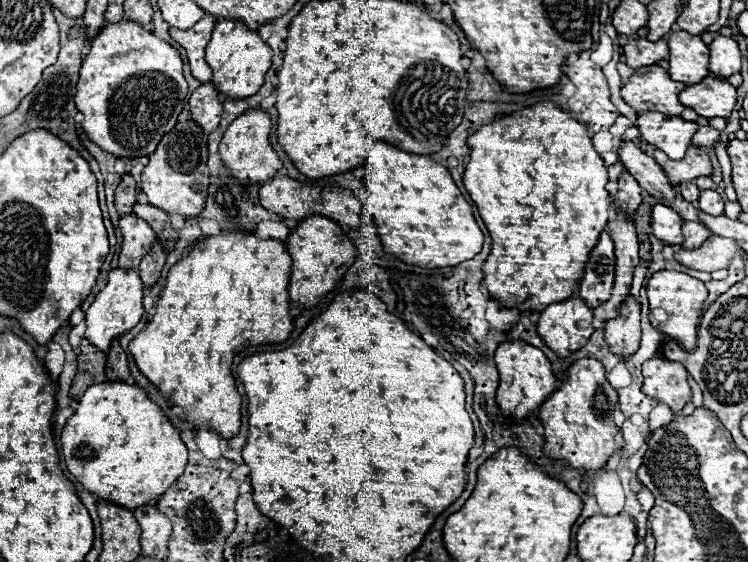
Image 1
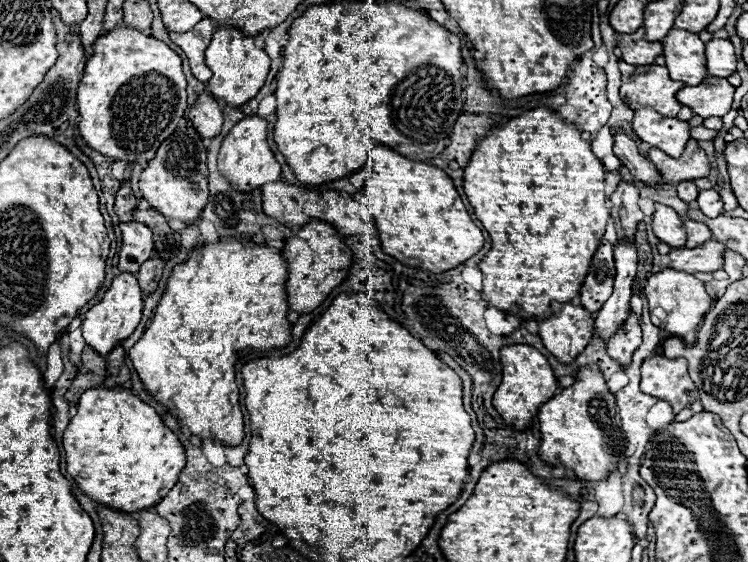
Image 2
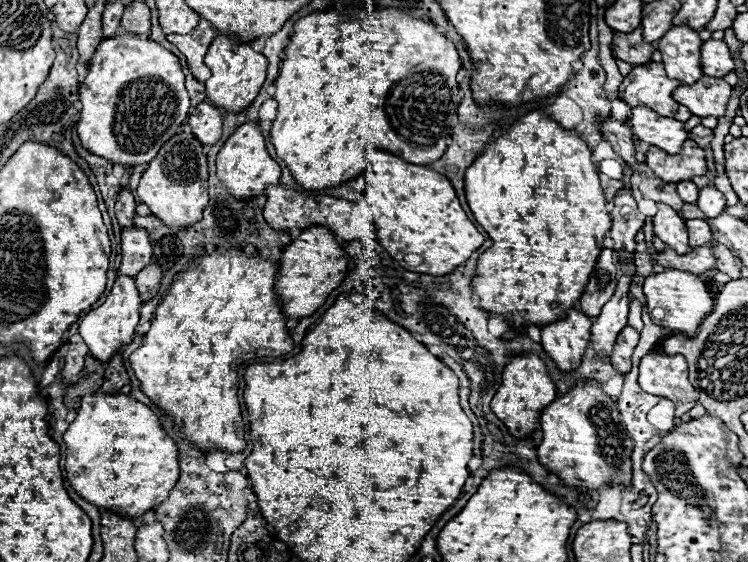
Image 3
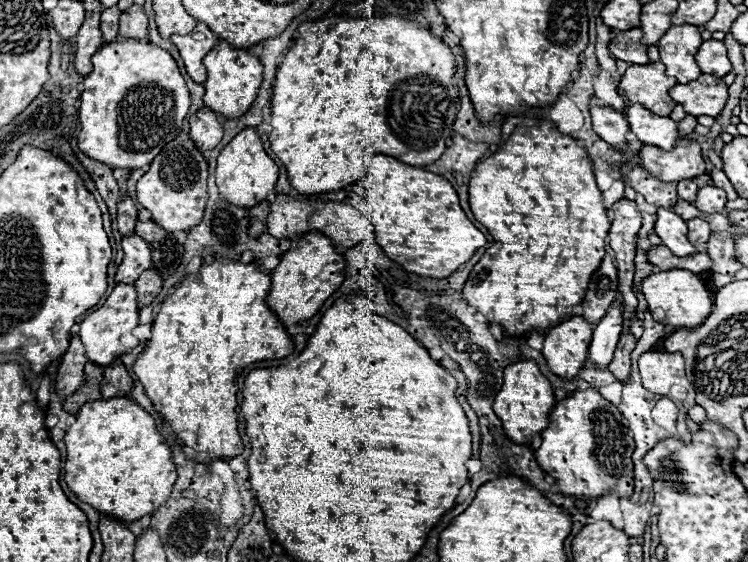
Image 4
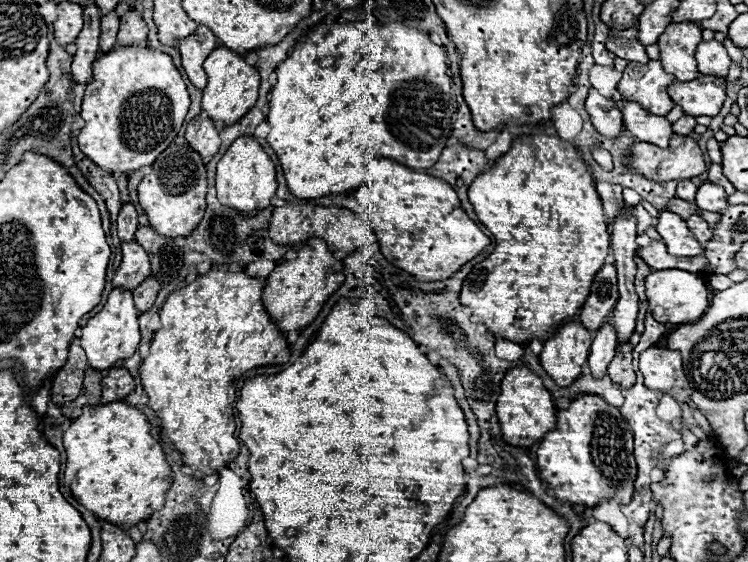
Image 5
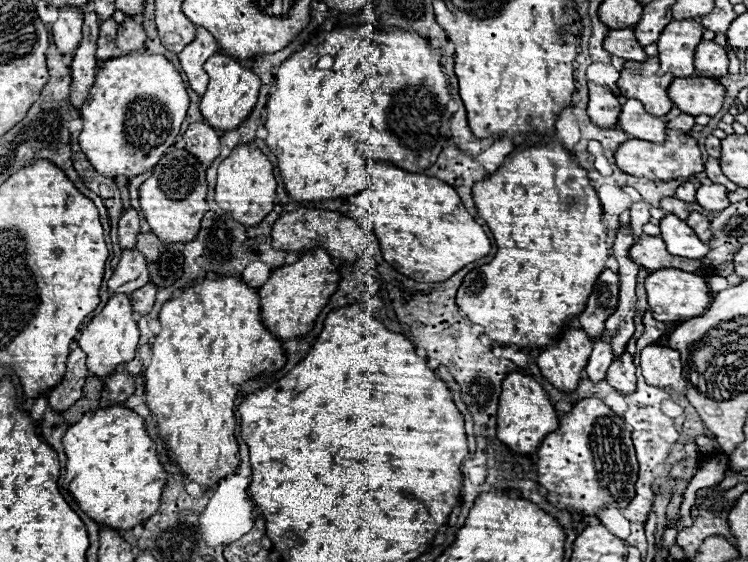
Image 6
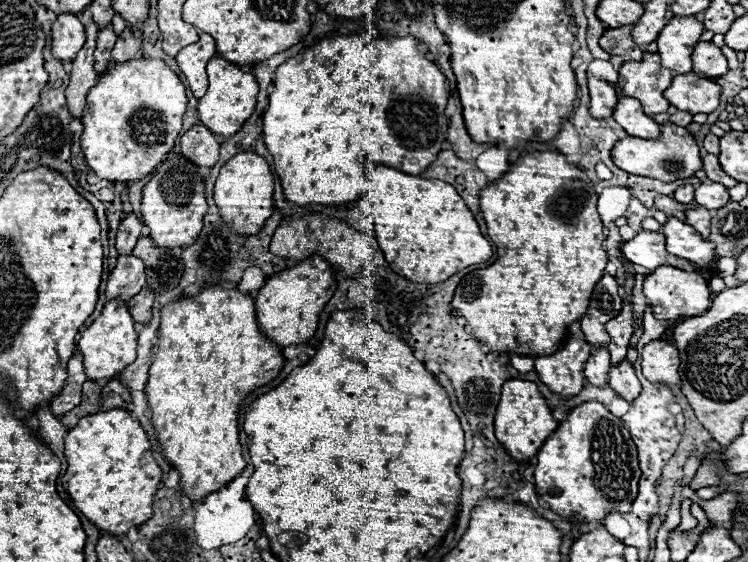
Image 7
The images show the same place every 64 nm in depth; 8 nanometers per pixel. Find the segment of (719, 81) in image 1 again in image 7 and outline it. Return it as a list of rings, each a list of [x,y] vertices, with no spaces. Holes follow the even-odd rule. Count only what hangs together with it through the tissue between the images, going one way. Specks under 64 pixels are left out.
[[[694,72],[678,74],[664,92],[666,100],[690,114],[710,114],[720,104],[720,86],[714,80],[698,78]]]

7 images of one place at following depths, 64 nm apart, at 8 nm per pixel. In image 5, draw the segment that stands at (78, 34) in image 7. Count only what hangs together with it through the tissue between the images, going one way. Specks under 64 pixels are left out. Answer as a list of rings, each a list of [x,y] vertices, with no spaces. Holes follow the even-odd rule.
[[[60,2],[58,4],[58,20],[54,22],[54,38],[56,42],[66,48],[76,42],[82,30],[82,6],[74,2]]]

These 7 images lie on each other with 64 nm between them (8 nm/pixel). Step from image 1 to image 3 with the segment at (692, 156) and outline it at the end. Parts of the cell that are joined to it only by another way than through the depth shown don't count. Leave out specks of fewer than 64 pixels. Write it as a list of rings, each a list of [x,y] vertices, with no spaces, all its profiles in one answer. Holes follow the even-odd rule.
[[[686,140],[680,154],[666,154],[664,150],[650,146],[646,154],[646,164],[664,182],[682,182],[706,174],[704,150],[698,148],[694,140]]]

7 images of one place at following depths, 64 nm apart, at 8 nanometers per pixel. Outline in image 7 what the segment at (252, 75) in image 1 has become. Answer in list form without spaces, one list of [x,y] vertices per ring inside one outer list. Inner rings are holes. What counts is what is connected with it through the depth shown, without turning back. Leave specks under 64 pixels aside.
[[[212,58],[206,66],[206,70],[208,70],[210,84],[208,84],[208,92],[198,102],[198,120],[202,124],[206,124],[212,134],[228,140],[242,128],[246,118],[250,118],[250,114],[254,112],[258,82],[252,78],[252,74],[242,72],[238,66],[222,60],[222,58]]]

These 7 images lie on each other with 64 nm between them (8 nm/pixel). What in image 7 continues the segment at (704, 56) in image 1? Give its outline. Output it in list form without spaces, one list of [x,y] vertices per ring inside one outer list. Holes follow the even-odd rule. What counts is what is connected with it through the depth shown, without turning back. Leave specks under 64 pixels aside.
[[[672,18],[662,34],[658,36],[658,54],[662,56],[662,66],[676,74],[686,74],[692,70],[692,50],[700,42],[704,24],[696,18]]]

